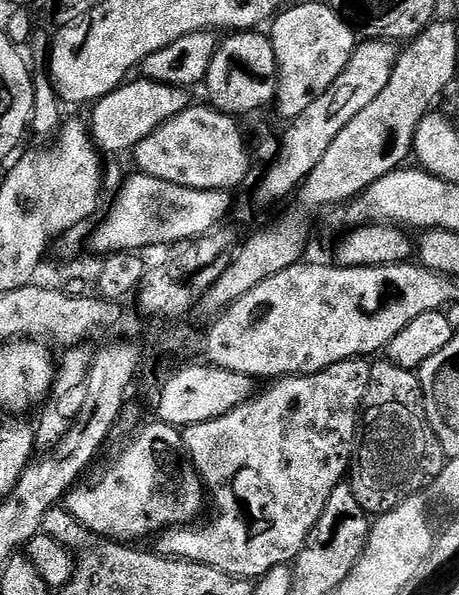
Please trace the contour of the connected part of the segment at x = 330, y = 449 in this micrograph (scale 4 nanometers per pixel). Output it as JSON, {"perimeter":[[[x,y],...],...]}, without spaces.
{"perimeter":[[[357,359],[355,361],[343,361],[326,371],[318,371],[305,377],[281,377],[273,380],[269,384],[272,385],[269,389],[261,388],[246,403],[242,403],[242,407],[234,407],[234,411],[230,411],[218,419],[210,419],[210,423],[198,423],[182,430],[187,456],[190,458],[192,466],[196,468],[196,472],[200,474],[200,480],[205,483],[228,481],[228,485],[218,486],[216,498],[213,501],[211,498],[210,505],[211,508],[212,505],[216,508],[216,514],[213,515],[212,522],[209,525],[204,525],[201,529],[177,527],[167,530],[155,538],[155,552],[162,557],[175,557],[177,561],[196,561],[199,565],[214,567],[231,577],[243,577],[245,579],[262,578],[274,567],[295,562],[296,556],[302,551],[302,547],[314,527],[314,523],[318,523],[318,519],[326,507],[326,499],[330,499],[334,487],[338,487],[349,476],[350,466],[354,461],[354,450],[358,445],[358,418],[364,408],[364,396],[370,387],[371,370],[372,366],[367,360]]]}

